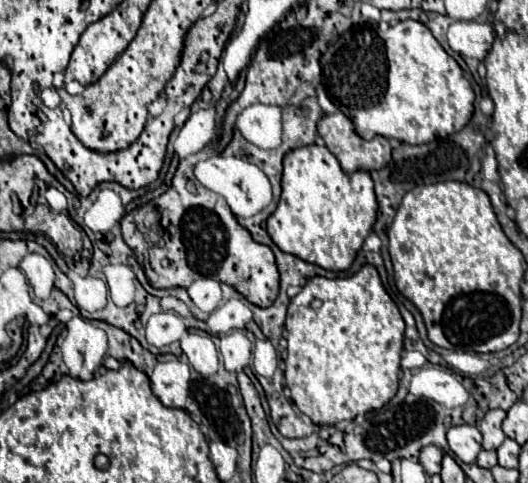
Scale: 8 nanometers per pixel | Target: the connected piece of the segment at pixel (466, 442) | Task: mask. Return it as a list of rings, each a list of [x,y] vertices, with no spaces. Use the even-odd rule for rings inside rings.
[[[457,425],[447,431],[447,443],[463,463],[475,463],[481,451],[481,433],[475,425]]]

